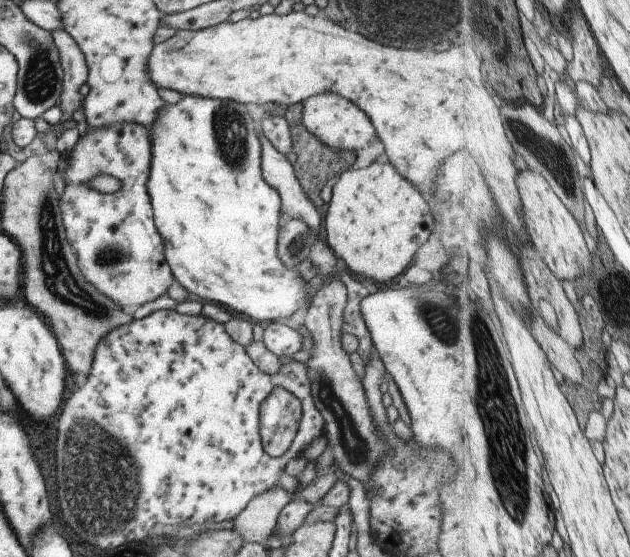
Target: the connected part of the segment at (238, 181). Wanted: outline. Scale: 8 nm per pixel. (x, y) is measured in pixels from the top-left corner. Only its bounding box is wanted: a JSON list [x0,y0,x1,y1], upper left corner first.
[147,95,313,321]

